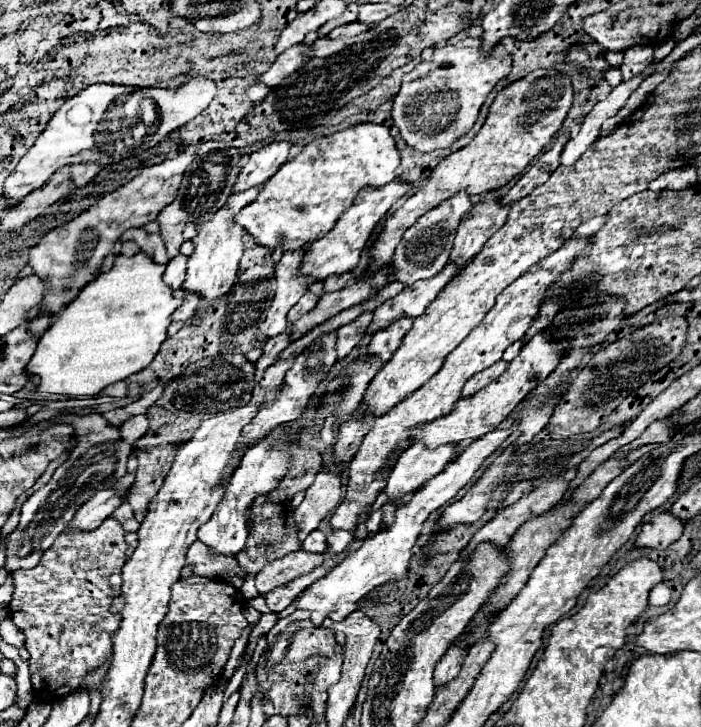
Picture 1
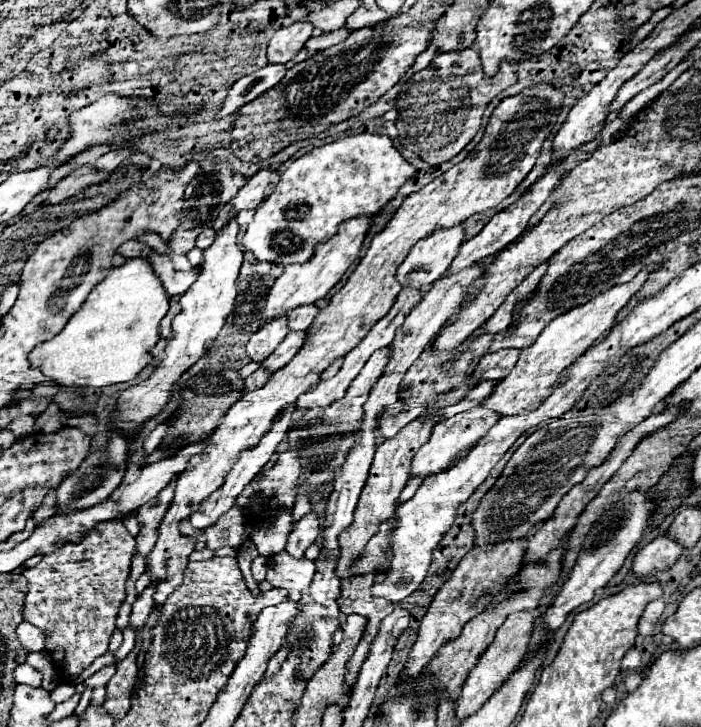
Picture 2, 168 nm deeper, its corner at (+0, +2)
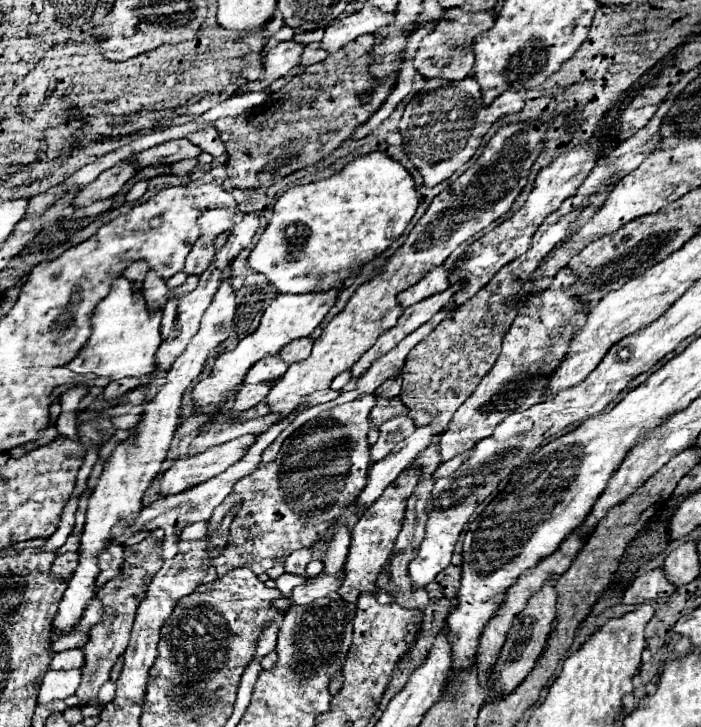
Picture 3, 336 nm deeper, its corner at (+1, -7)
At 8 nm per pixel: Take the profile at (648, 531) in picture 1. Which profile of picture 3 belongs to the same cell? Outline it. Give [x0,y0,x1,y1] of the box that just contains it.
[622,568,676,604]

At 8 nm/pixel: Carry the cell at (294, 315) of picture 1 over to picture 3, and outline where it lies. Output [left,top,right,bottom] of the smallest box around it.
[280,336,312,364]

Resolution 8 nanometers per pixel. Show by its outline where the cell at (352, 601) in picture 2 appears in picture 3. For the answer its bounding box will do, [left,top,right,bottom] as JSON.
[338,466,420,606]

